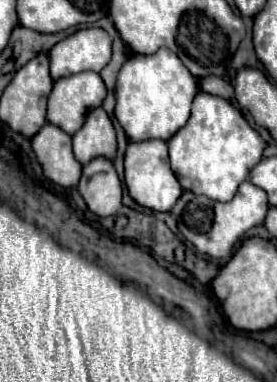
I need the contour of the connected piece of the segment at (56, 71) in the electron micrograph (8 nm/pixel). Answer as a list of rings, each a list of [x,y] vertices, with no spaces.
[[[101,28],[79,30],[49,52],[51,78],[65,78],[85,70],[101,72],[111,60],[111,38]]]

